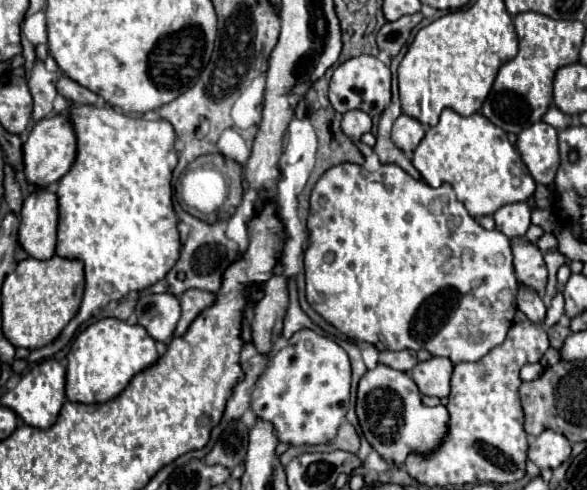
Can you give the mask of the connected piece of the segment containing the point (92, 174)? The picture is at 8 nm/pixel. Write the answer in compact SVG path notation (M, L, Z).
M71 105L67 115L71 117L77 133L77 159L73 167L61 177L57 197L59 197L59 229L57 229L57 255L67 259L79 259L85 265L85 295L81 309L73 323L63 331L63 335L41 347L33 349L27 361L41 361L53 357L61 351L73 333L85 325L93 311L107 307L111 301L121 301L131 291L143 291L153 283L161 281L169 269L177 263L181 241L177 231L177 213L173 209L173 189L171 175L177 165L175 151L175 131L165 119L147 121L143 117L125 115L109 105Z

